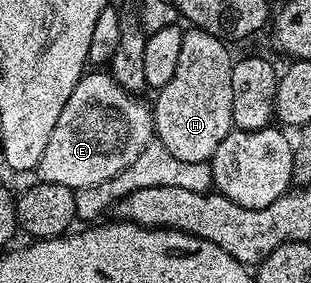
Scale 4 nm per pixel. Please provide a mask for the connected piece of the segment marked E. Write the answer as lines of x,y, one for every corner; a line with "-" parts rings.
89,71
80,79
79,83
75,83
75,87
71,91
71,99
67,99
63,111
59,114
59,119
55,123
55,131
51,131
51,139
47,142
47,148
43,151
43,159
39,159
35,173
38,178
47,183
60,183
62,187
71,187
73,190
79,190
83,187
95,187
95,183
107,183
107,179
111,179
115,175
119,175
119,171
123,171
127,167
131,167
131,163
135,163
135,159
139,159
139,155
143,155
143,151
155,141
155,130
153,128
153,111
148,104
141,102
142,98
135,93
128,93
123,87
119,87
119,83
115,83
115,79
109,76
105,71

